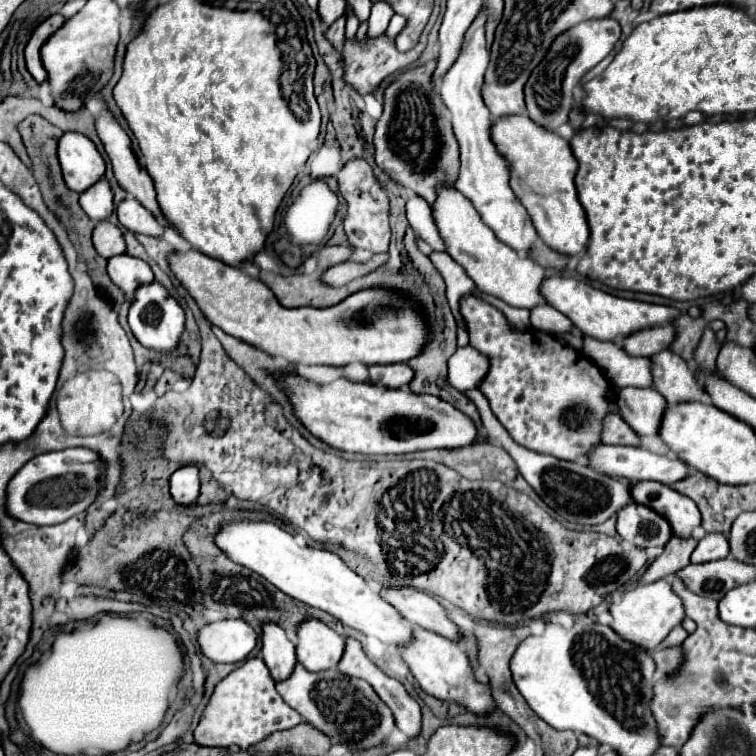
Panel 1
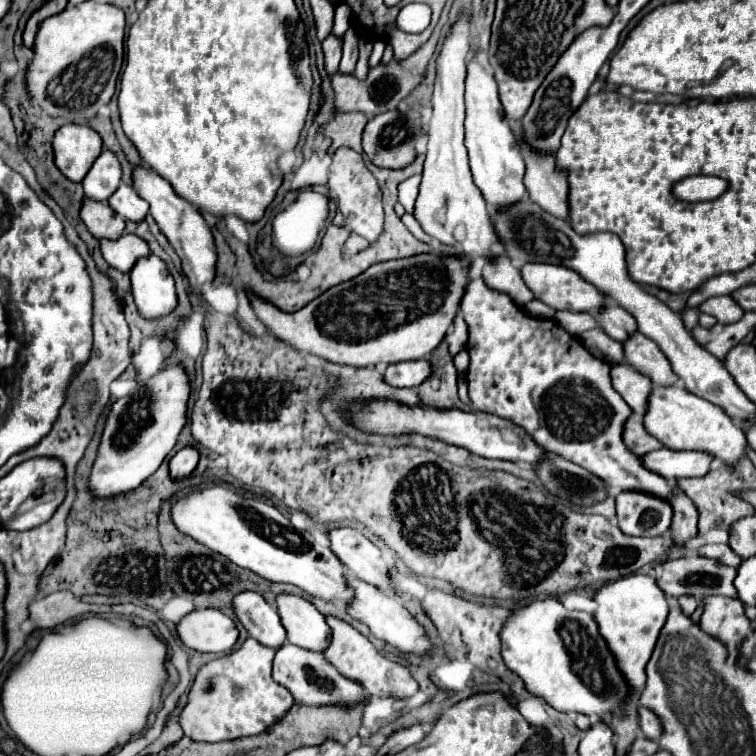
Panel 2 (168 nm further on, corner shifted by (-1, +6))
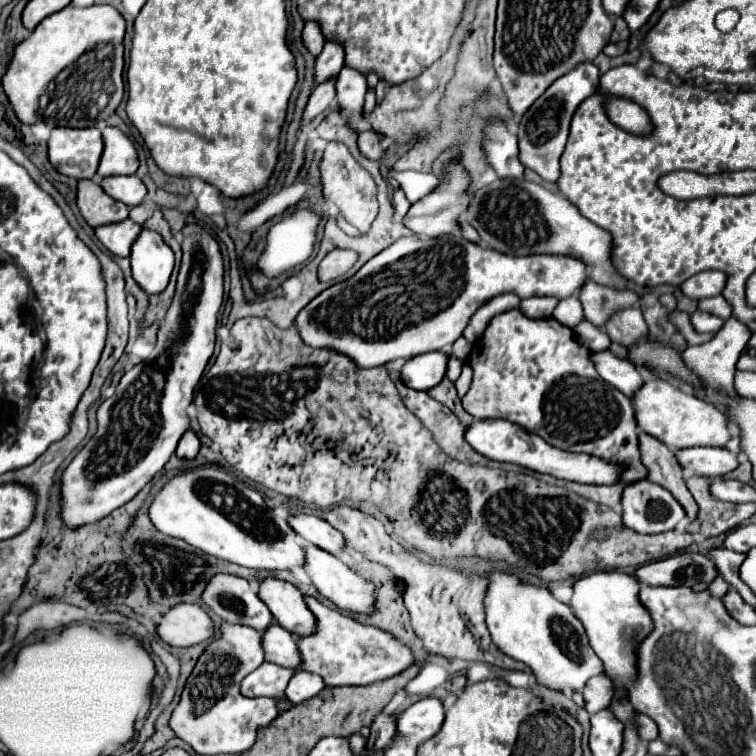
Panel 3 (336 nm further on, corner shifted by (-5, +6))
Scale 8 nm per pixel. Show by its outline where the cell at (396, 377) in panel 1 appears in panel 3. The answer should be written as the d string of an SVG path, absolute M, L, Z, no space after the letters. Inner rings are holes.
M427 352L411 358L403 370L401 380L413 390L431 390L439 384L447 372L449 356L445 352Z

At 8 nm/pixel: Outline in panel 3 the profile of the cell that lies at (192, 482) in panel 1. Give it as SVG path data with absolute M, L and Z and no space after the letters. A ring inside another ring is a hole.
M189 428L185 434L183 434L183 438L179 440L179 444L177 444L177 456L179 458L195 458L197 456L197 452L199 452L199 438L197 438L197 434Z

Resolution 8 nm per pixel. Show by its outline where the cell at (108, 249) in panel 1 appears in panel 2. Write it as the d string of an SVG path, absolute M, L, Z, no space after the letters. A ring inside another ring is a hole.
M87 200L81 208L81 220L97 240L115 240L125 232L125 220L111 210L107 202Z

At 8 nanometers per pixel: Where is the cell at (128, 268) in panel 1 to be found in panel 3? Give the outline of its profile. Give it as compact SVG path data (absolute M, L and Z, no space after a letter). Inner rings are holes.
M127 218L125 222L113 222L113 224L95 228L95 236L99 238L99 242L115 256L123 256L123 258L129 256L131 244L139 236L139 232L141 232L141 226L131 218Z

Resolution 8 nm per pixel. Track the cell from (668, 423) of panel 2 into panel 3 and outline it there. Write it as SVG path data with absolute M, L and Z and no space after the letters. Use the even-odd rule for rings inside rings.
M659 378L647 380L633 394L633 408L641 432L655 436L657 440L661 440L667 446L673 446L675 450L693 448L693 446L725 446L731 438L727 430L727 418L719 408Z

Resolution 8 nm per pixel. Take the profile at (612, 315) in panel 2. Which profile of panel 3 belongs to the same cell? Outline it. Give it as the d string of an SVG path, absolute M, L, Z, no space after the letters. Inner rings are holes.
M587 278L587 286L579 292L579 300L585 310L585 318L593 322L595 326L603 326L607 322L607 316L617 312L619 308L627 308L640 302L641 296L627 290L627 292L615 292L609 286L599 286Z

